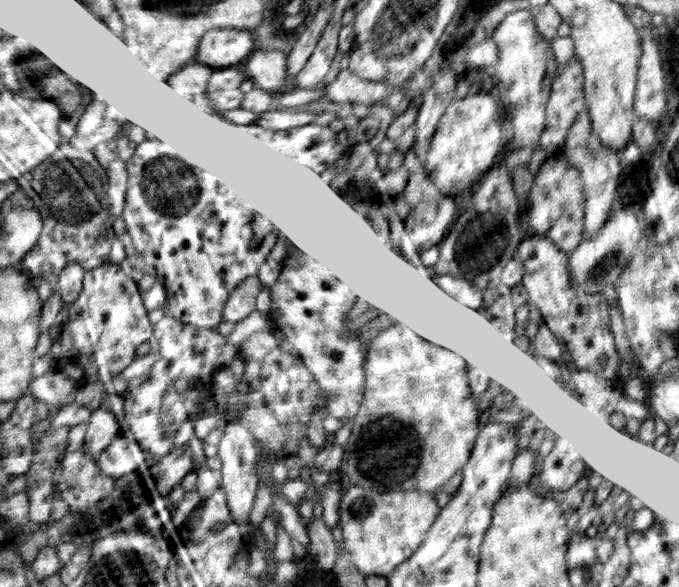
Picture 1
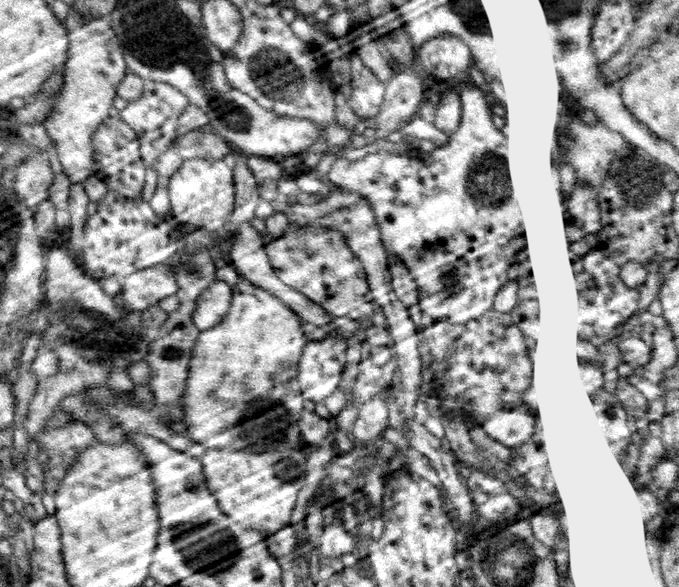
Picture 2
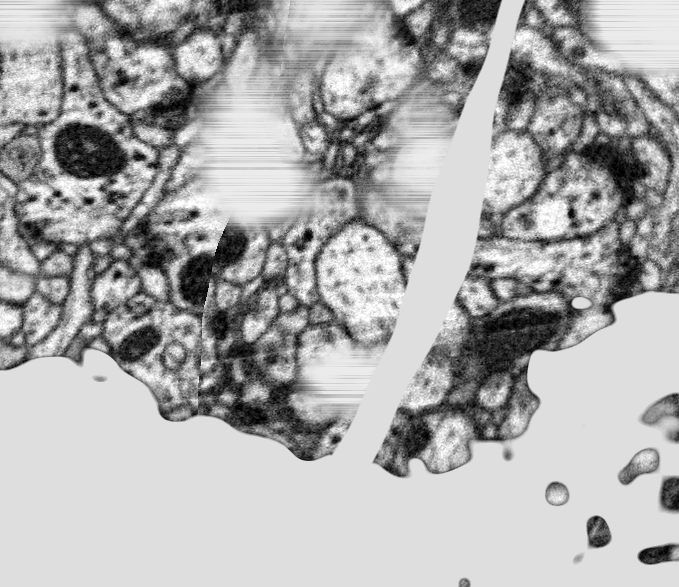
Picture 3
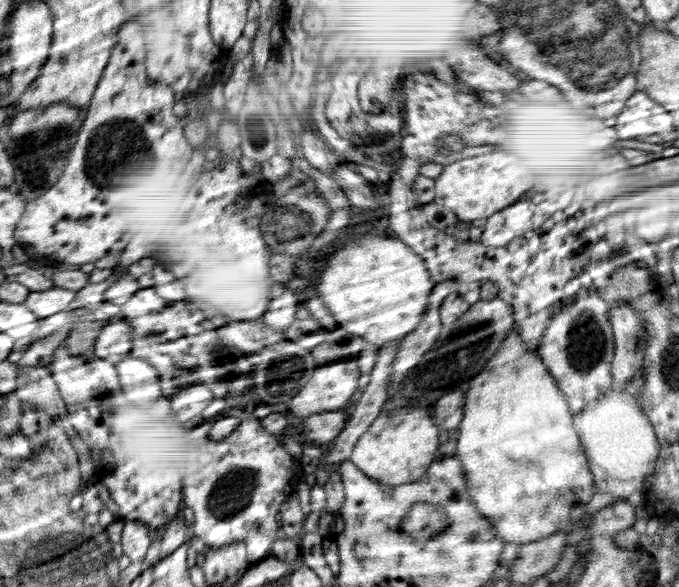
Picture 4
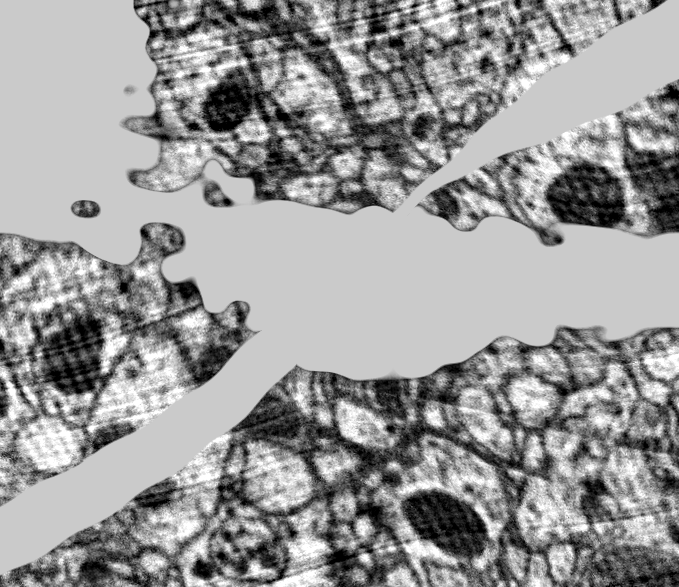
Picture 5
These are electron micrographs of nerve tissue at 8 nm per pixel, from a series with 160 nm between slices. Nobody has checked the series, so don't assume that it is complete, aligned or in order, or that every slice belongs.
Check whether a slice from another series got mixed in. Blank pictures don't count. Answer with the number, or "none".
none

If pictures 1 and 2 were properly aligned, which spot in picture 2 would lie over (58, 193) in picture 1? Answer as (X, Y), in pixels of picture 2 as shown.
(648, 187)

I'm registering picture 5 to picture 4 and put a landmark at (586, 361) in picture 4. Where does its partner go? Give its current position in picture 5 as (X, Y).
(67, 386)

